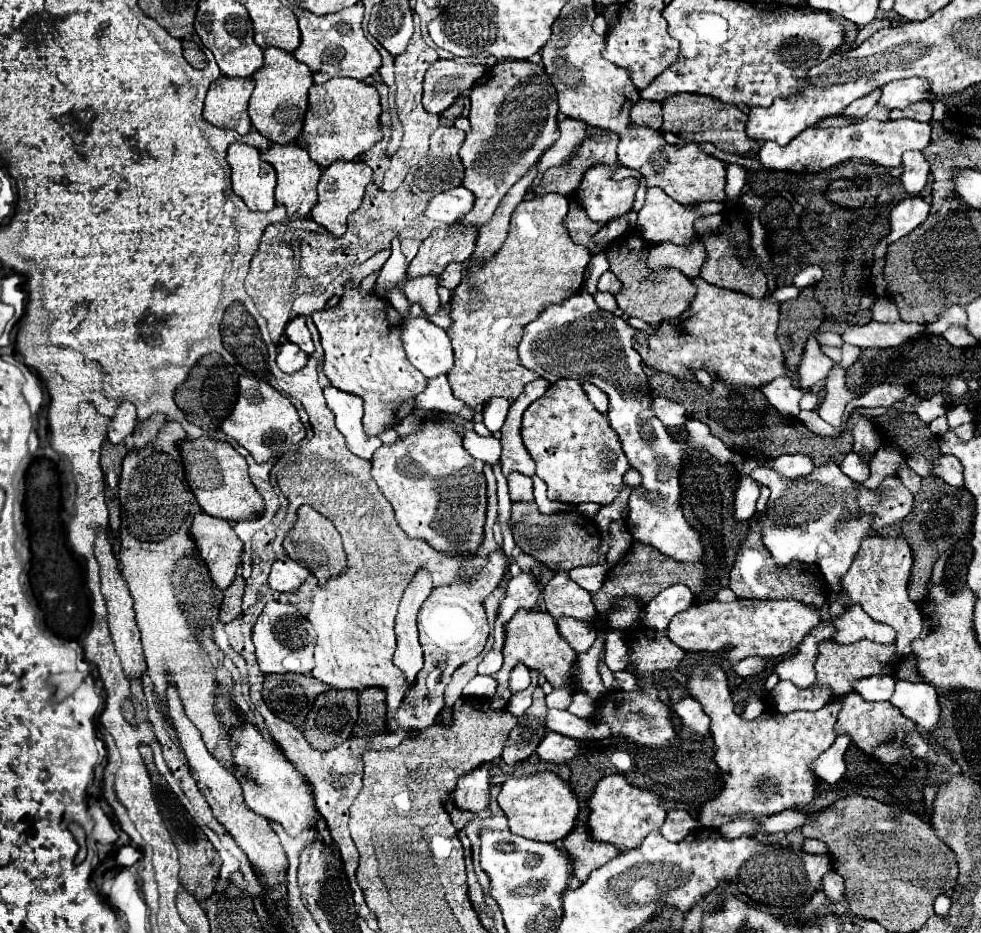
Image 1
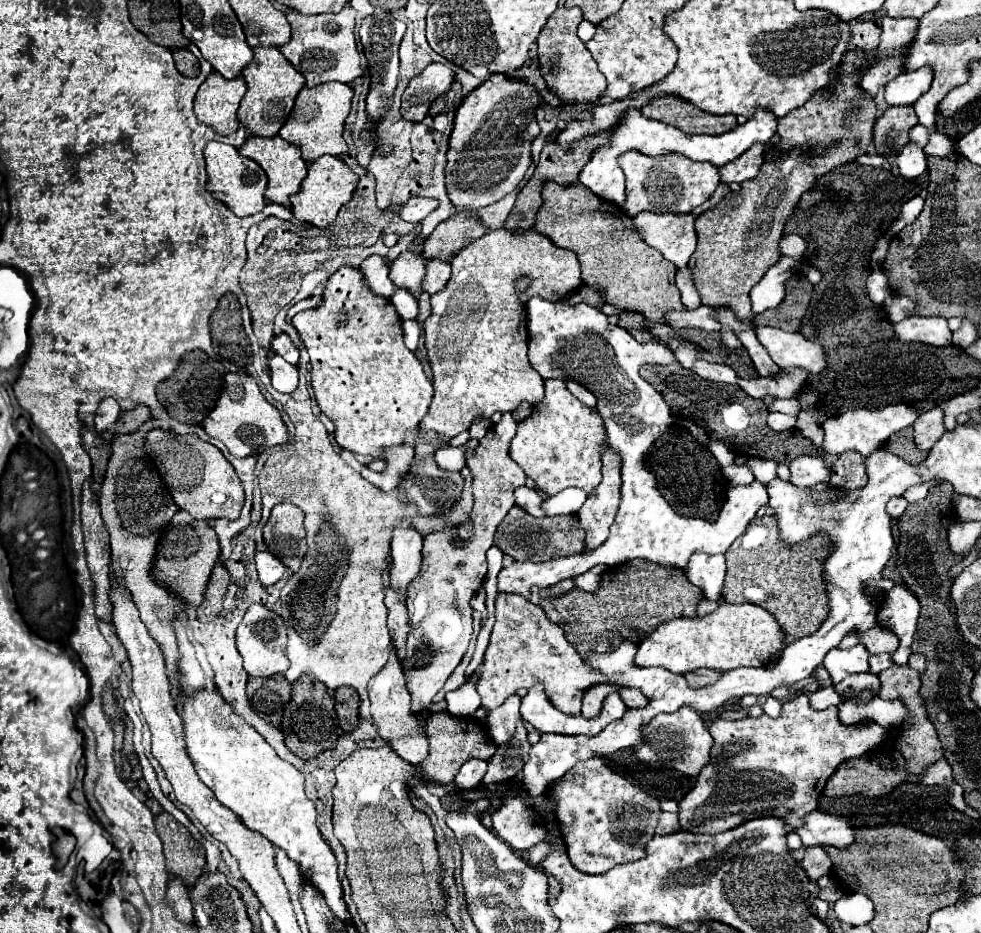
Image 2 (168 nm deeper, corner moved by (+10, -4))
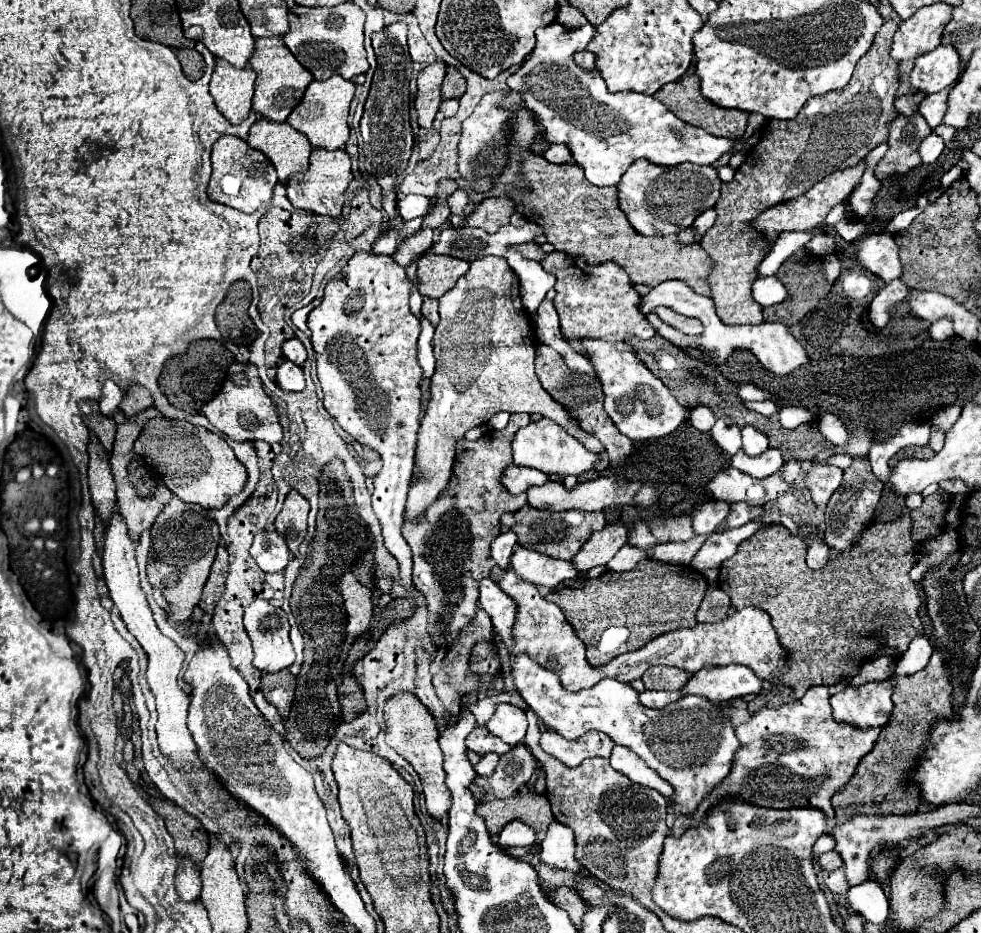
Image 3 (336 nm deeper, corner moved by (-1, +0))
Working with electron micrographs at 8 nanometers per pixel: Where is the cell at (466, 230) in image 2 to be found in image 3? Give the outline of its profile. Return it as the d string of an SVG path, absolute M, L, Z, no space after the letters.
M490 197L484 199L472 215L468 215L466 223L468 227L480 227L488 233L496 233L500 227L510 223L510 217L514 213L514 203L508 197Z

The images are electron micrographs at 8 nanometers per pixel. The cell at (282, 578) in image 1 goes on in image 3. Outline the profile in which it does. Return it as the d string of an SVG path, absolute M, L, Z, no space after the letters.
M258 531L254 535L254 543L250 547L250 555L256 565L266 573L284 571L292 553L286 547L286 541L276 531Z

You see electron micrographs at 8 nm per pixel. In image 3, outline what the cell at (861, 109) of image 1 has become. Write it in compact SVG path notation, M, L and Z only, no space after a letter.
M946 3L928 5L916 11L910 19L900 23L890 51L892 59L902 63L924 55L924 51L932 51L932 47L942 43L942 31L950 19L952 7Z

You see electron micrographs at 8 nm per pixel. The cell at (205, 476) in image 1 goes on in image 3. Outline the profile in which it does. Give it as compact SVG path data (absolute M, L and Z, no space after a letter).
M166 417L150 419L136 439L134 451L154 467L164 485L176 497L186 503L198 503L204 509L222 507L232 495L240 493L246 483L246 469L234 457L234 451L228 447L228 443L220 435L188 421Z

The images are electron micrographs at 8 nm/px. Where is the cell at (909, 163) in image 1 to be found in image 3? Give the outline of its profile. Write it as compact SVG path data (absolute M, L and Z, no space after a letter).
M930 133L930 135L920 143L920 155L922 155L922 161L924 161L924 163L934 163L934 161L940 157L942 151L944 151L944 141L942 141L942 137L938 137L938 135L934 135L934 133Z

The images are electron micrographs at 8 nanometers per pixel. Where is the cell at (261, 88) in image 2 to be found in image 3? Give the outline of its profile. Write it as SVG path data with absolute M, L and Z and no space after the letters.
M268 37L254 41L254 53L250 57L250 67L256 71L256 91L252 99L252 109L272 121L286 121L290 111L300 103L306 87L314 79L296 57L288 51L282 37Z

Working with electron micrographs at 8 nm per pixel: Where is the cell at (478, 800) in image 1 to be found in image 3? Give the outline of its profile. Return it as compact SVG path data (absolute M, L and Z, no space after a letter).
M486 753L486 755L478 761L478 765L476 765L474 769L476 769L476 773L478 773L478 775L488 777L488 775L492 775L492 773L494 773L496 763L498 763L498 755L496 755L496 753Z

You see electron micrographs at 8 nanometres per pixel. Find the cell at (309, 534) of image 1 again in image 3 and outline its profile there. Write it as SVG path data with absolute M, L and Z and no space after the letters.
M292 489L286 495L284 507L276 517L276 531L280 531L280 535L286 537L286 545L288 549L298 555L298 545L304 541L306 537L306 517L308 517L310 505L308 501L296 491Z

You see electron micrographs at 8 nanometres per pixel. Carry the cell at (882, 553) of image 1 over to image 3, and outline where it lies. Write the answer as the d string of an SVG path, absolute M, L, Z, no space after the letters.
M880 657L880 659L874 659L874 661L868 661L862 665L860 673L850 679L850 685L854 687L860 687L868 681L882 681L882 679L888 679L892 673L894 673L894 667L896 663L890 661L888 657Z

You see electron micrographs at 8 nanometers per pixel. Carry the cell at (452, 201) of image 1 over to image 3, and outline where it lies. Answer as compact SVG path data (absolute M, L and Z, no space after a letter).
M406 195L396 201L396 209L404 221L424 217L430 209L430 199L422 197L422 195Z

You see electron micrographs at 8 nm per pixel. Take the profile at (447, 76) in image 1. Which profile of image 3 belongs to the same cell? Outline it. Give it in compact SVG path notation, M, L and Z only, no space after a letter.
M432 63L418 75L418 93L414 99L414 109L418 113L418 125L424 129L432 127L434 115L440 107L440 85L446 75L446 63Z

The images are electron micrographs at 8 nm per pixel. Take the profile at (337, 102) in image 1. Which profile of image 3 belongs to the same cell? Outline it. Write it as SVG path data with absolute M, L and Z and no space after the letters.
M332 75L326 81L312 81L302 97L302 101L294 107L294 111L288 115L288 123L304 133L312 147L324 147L328 151L332 149L344 149L346 141L348 141L348 107L350 101L354 97L354 83L342 79L340 75Z

